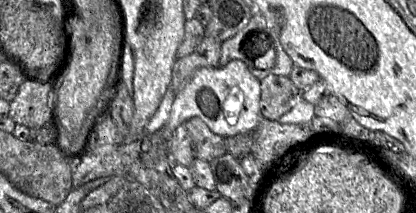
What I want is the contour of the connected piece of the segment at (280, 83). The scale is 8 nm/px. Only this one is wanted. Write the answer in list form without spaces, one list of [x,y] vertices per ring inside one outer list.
[[[269,74],[260,80],[260,86],[260,111],[264,119],[278,121],[302,98],[302,91],[287,76]]]

